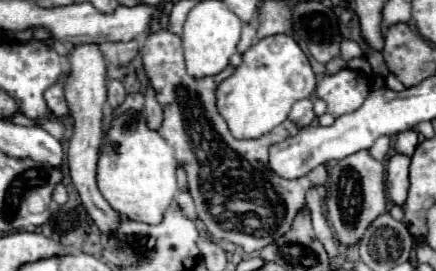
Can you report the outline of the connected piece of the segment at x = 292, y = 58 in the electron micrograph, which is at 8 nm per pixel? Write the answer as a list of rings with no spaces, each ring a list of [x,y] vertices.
[[[287,34],[267,36],[255,42],[243,54],[243,64],[235,74],[219,84],[217,110],[235,138],[259,138],[279,126],[297,100],[309,98],[315,92],[315,84],[311,64],[295,38]]]

